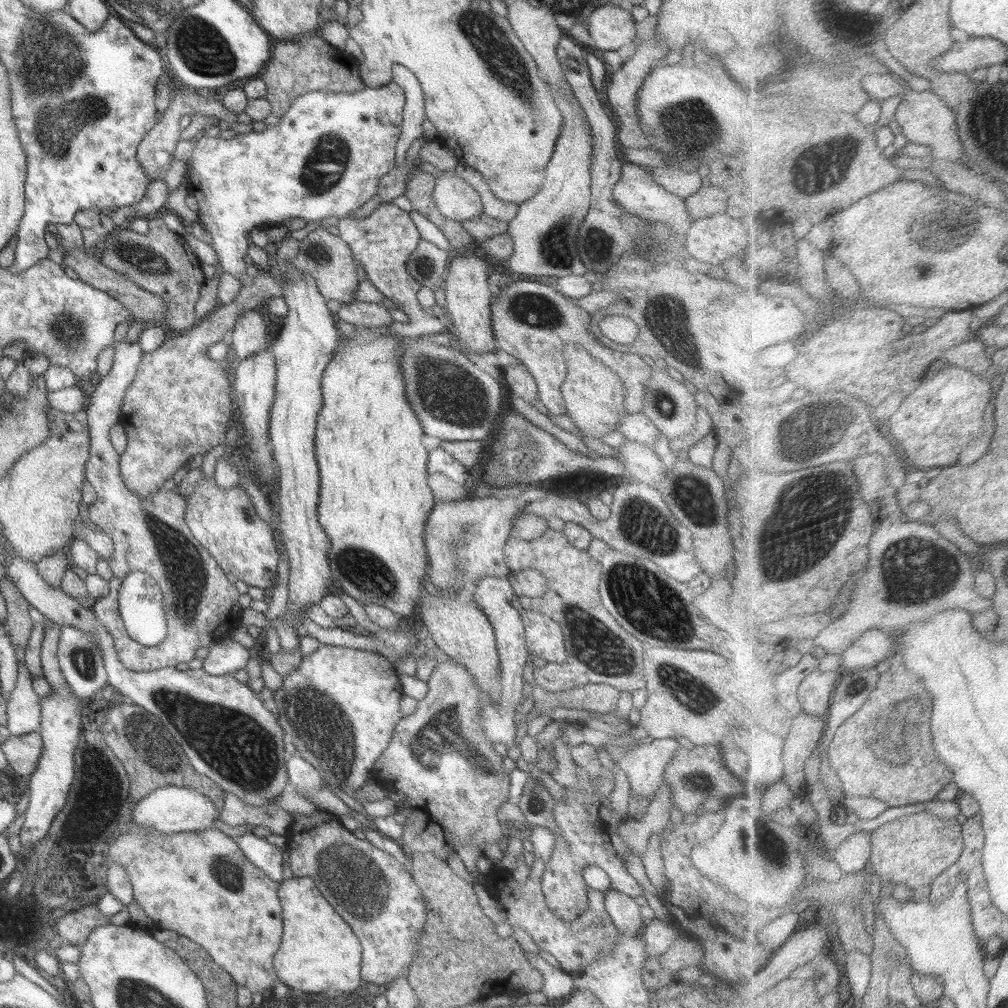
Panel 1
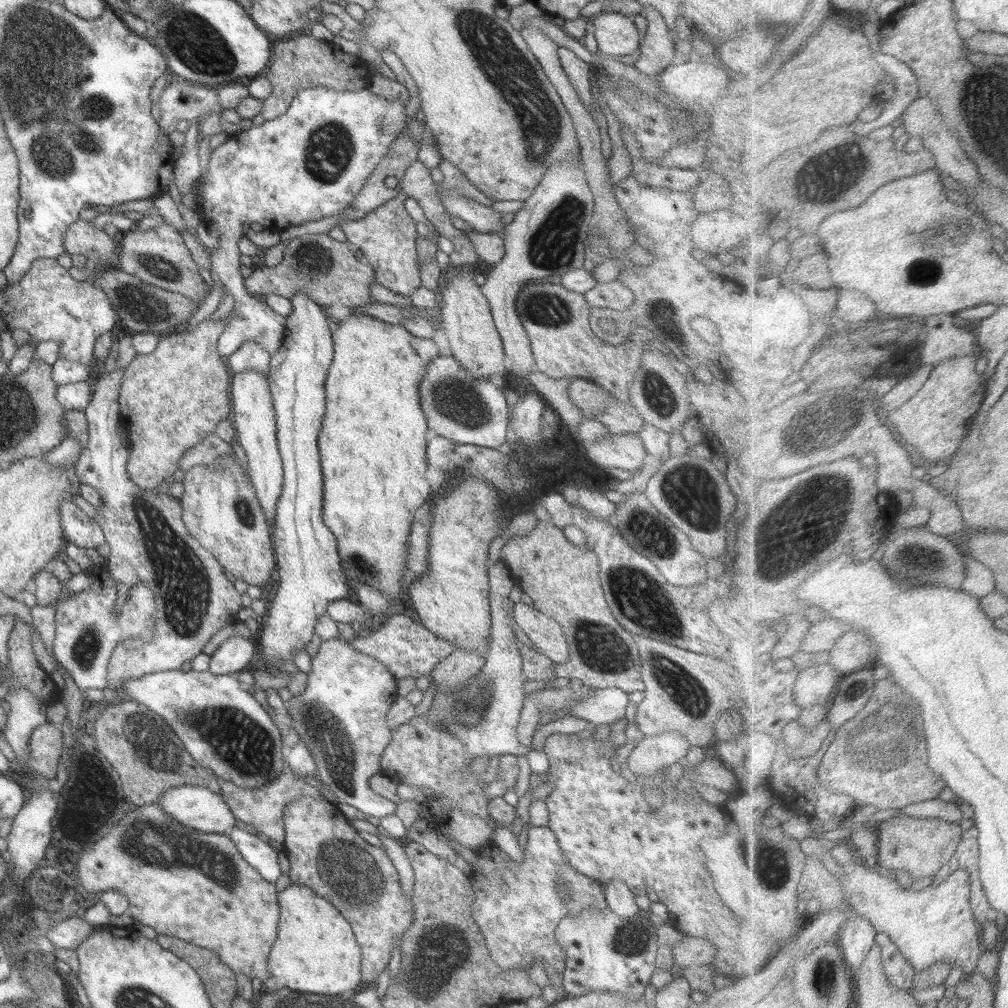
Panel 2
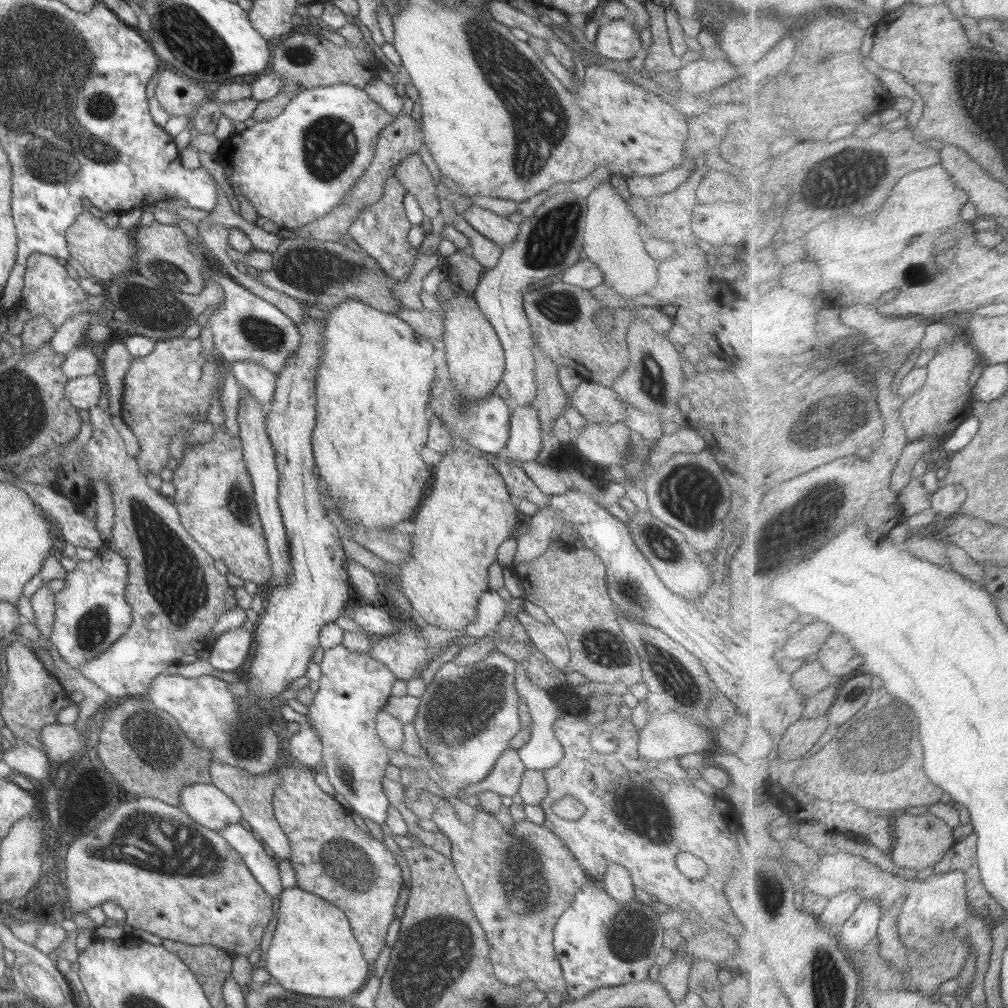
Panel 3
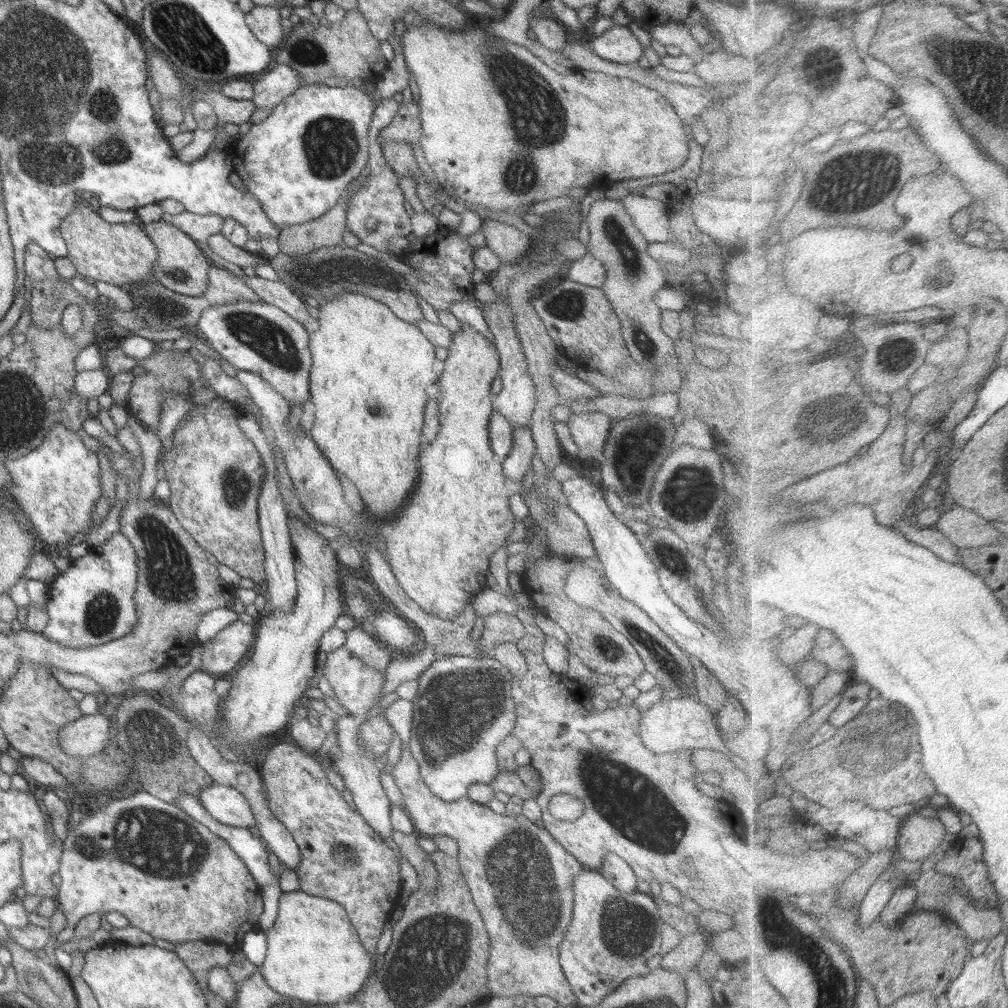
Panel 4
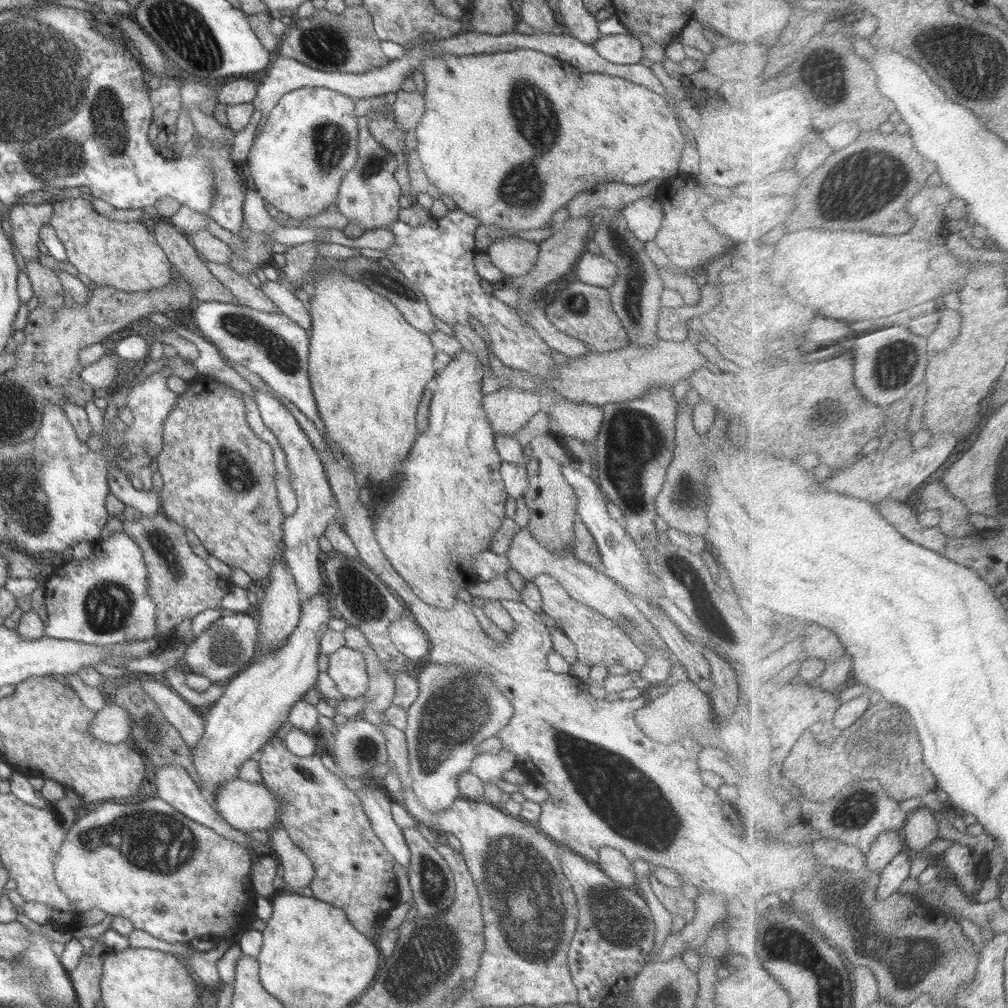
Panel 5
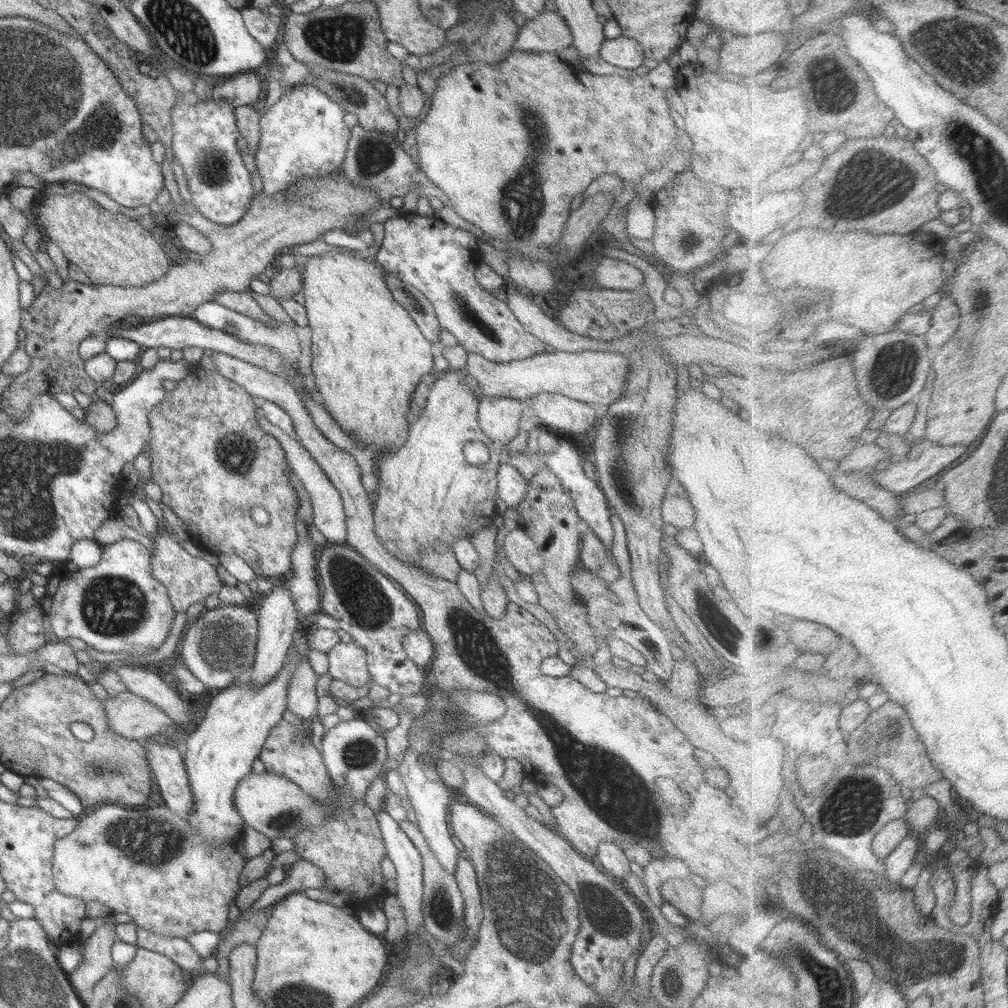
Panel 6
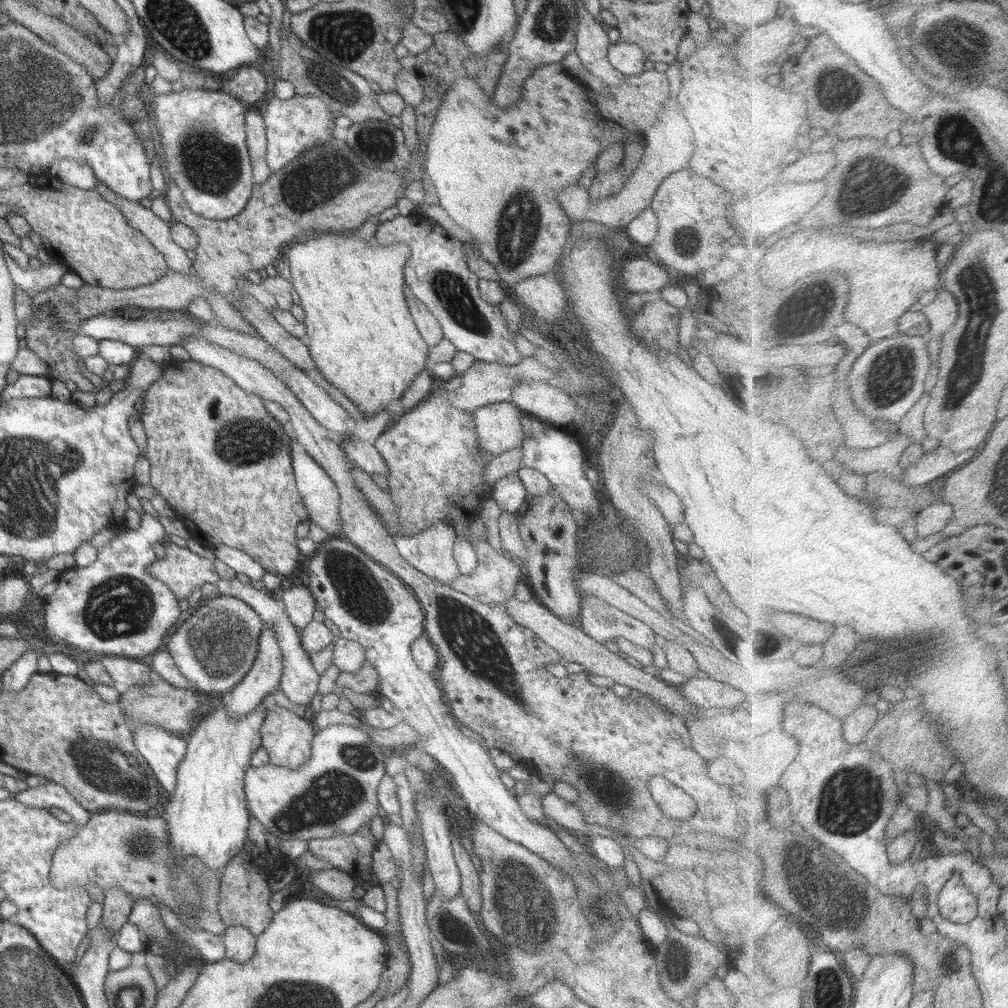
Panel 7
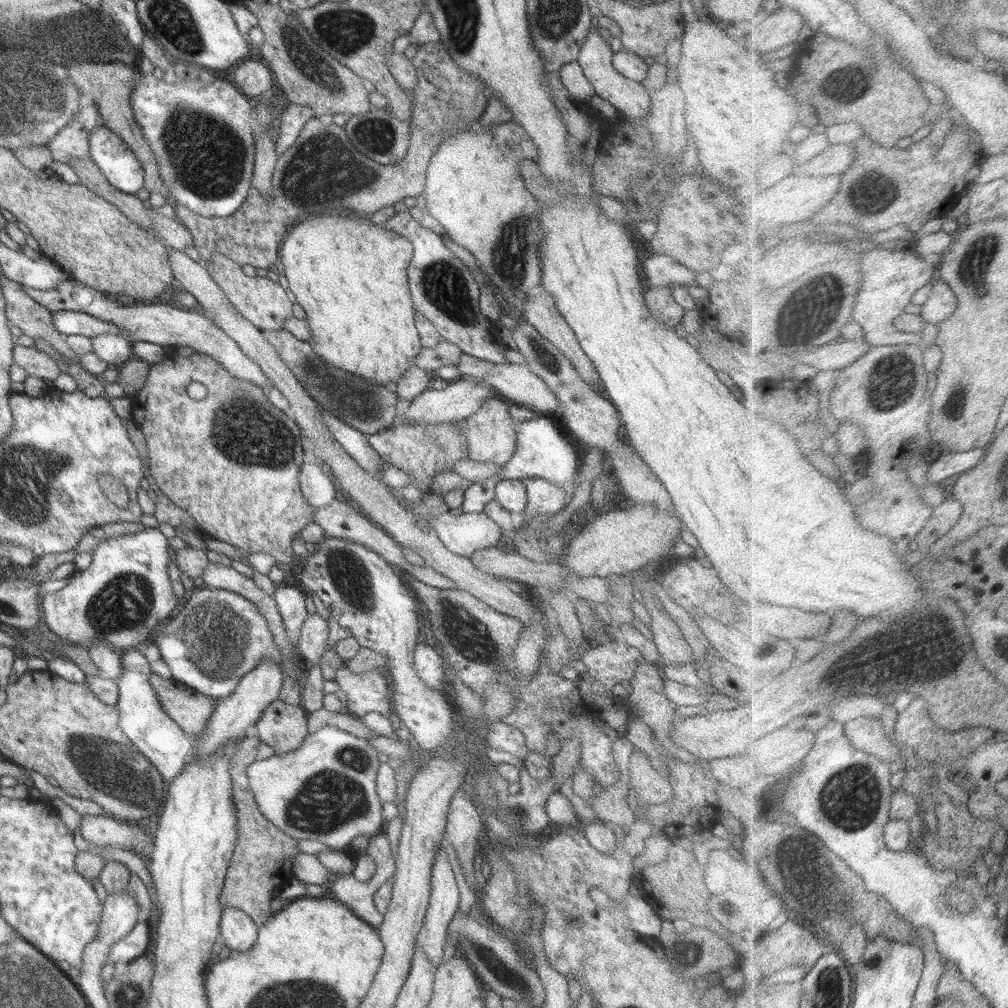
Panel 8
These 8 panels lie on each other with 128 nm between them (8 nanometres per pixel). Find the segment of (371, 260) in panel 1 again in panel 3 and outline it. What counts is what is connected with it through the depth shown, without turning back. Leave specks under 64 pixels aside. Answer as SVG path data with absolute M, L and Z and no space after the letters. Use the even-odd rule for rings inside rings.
M396 176L388 177L383 186L384 195L376 203L368 204L358 213L358 217L351 224L347 237L355 240L359 246L374 260L378 261L384 274L392 277L393 282L408 277L408 271L416 262L418 249L408 242L408 231L412 223L408 221L404 211L404 196L407 193L404 185Z

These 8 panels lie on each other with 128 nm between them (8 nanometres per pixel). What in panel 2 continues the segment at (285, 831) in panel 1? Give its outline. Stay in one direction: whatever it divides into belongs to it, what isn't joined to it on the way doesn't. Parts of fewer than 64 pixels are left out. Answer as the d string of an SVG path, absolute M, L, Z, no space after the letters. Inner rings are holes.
M288 771L284 774L280 774L271 782L266 782L265 786L258 786L251 790L239 788L234 782L226 782L220 779L218 779L217 782L221 787L220 794L223 797L224 802L228 804L228 807L231 809L231 814L236 819L246 824L250 824L250 826L253 826L258 833L261 832L266 835L268 839L279 843L283 843L285 840L283 809L288 802L306 795L327 800L319 792L313 781L298 779Z

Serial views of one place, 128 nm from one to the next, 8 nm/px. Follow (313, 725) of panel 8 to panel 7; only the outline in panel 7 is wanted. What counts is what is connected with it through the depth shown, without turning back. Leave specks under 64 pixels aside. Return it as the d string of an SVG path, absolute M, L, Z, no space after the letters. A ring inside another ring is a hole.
M338 709L332 711L321 710L316 713L310 713L309 717L318 731L324 730L332 725L342 724L358 726L360 727L360 730L364 730L364 732L368 734L368 738L372 738L372 742L374 742L376 746L387 748L391 751L409 748L409 746L415 747L415 743L418 741L416 730L411 726L408 726L408 723L401 719L399 719L392 728L382 730L362 722L356 712L347 714L338 711Z

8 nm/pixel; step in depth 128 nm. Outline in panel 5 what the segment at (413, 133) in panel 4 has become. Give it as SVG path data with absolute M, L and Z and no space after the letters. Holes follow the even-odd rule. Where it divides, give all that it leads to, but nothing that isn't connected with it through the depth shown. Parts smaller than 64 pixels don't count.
M396 92L396 101L392 104L395 114L394 121L408 132L420 122L426 111L425 98L418 92Z

